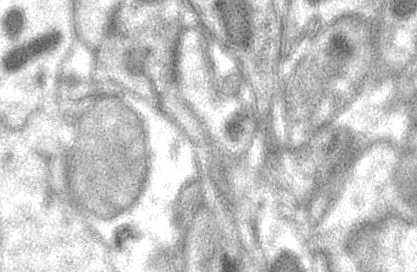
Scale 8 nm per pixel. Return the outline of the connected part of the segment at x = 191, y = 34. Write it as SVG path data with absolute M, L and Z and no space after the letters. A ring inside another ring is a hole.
M201 28L182 29L177 43L175 73L182 98L203 125L211 142L227 155L243 156L259 129L259 121L238 96L225 96L214 84L211 66L203 46Z

